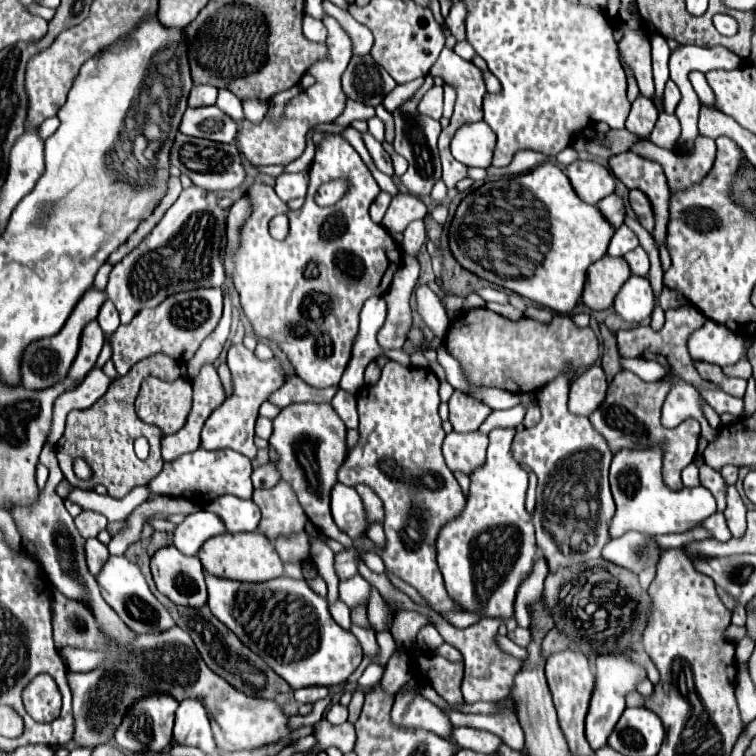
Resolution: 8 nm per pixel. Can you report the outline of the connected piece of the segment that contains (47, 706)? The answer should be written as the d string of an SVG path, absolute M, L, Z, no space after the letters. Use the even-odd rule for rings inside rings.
M38 674L22 692L22 702L26 712L40 723L52 722L60 712L60 692L54 678L48 674Z

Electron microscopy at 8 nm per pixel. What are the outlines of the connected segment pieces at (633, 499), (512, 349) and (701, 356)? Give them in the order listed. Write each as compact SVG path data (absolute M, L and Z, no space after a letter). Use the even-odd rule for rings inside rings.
M622 450L614 454L610 466L610 488L616 502L616 514L610 522L610 536L622 536L628 530L650 534L686 532L716 512L716 500L706 488L670 490L662 480L662 450Z
M488 308L460 312L448 326L444 346L460 362L472 386L492 386L514 394L540 390L558 374L568 372L570 364L576 370L584 370L600 356L594 332L578 328L570 316L556 314L550 324L542 324L532 318L508 320Z
M706 320L702 328L692 332L688 340L688 350L694 360L710 362L720 368L736 364L744 354L744 340L730 332L723 324Z

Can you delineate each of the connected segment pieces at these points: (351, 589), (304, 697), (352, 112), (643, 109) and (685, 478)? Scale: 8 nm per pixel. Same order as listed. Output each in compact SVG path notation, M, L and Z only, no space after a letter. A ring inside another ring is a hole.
M352 576L346 582L340 582L340 600L352 610L360 604L368 604L370 598L370 584L360 576Z
M310 686L310 688L302 688L294 692L294 698L298 704L314 704L326 696L328 696L328 688L324 686Z
M348 99L344 111L333 122L333 124L347 127L350 126L350 124L355 120L368 121L373 116L375 116L374 107L362 104L362 102Z
M638 96L632 102L632 110L626 120L626 130L636 134L638 138L648 138L656 124L656 118L658 118L658 110L654 108L654 102L650 98Z
M694 462L682 470L682 484L684 486L698 486L698 466Z

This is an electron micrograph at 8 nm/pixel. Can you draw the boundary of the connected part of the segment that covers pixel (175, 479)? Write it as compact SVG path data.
M198 448L196 452L184 454L174 462L166 462L162 472L148 482L150 496L176 496L186 498L198 506L206 506L218 496L232 494L238 498L250 498L252 496L252 462L236 452L206 452L204 448Z

